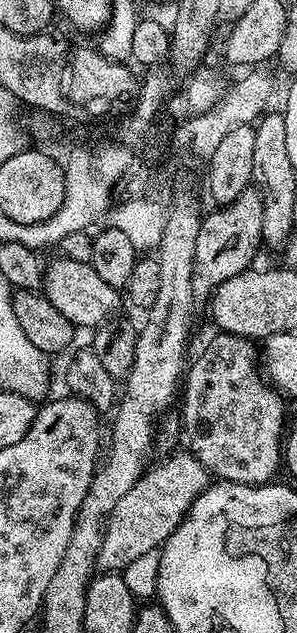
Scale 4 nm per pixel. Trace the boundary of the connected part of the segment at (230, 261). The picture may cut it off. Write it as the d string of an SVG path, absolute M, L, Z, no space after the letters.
M256 188L240 192L236 200L232 200L227 206L211 209L210 215L205 215L200 224L200 236L196 236L196 254L194 256L194 293L198 296L209 296L215 288L224 280L232 280L232 276L243 274L245 270L255 265L254 257L258 249L263 249L262 228L264 224L264 204L262 194Z

